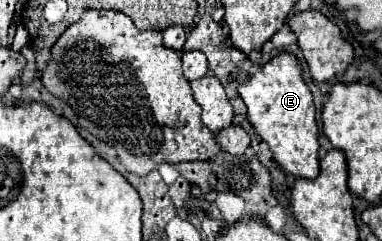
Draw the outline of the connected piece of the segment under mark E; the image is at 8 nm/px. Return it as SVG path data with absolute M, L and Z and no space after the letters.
M281 52L249 76L239 88L239 96L247 106L247 118L257 134L269 144L275 162L297 178L319 176L319 128L315 120L315 104L311 90L303 82L301 68L293 54Z

